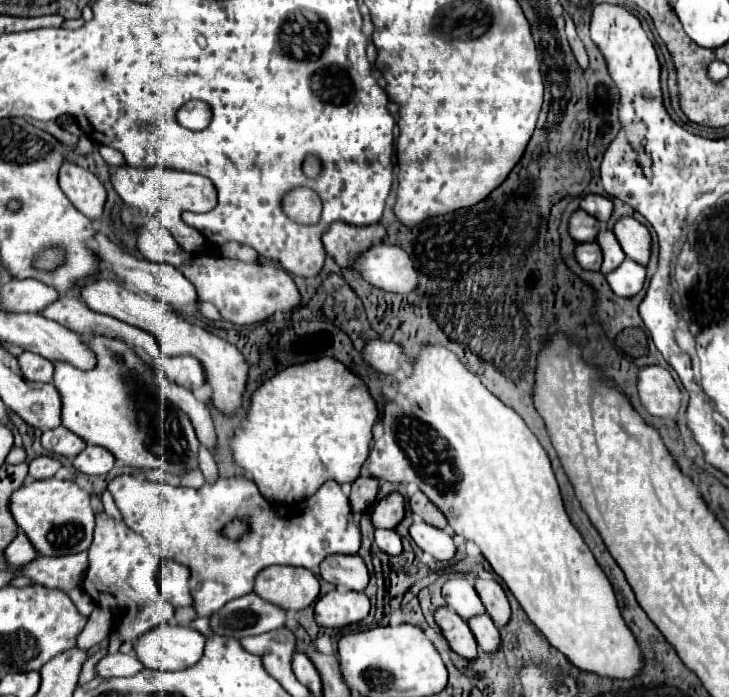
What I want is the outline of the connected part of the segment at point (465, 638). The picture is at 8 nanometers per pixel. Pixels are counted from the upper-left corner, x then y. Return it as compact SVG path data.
M439 606L435 610L435 622L439 624L439 628L441 628L443 636L447 638L453 652L457 652L459 656L469 658L469 660L477 656L479 650L477 650L475 636L459 614L455 614L449 606Z

